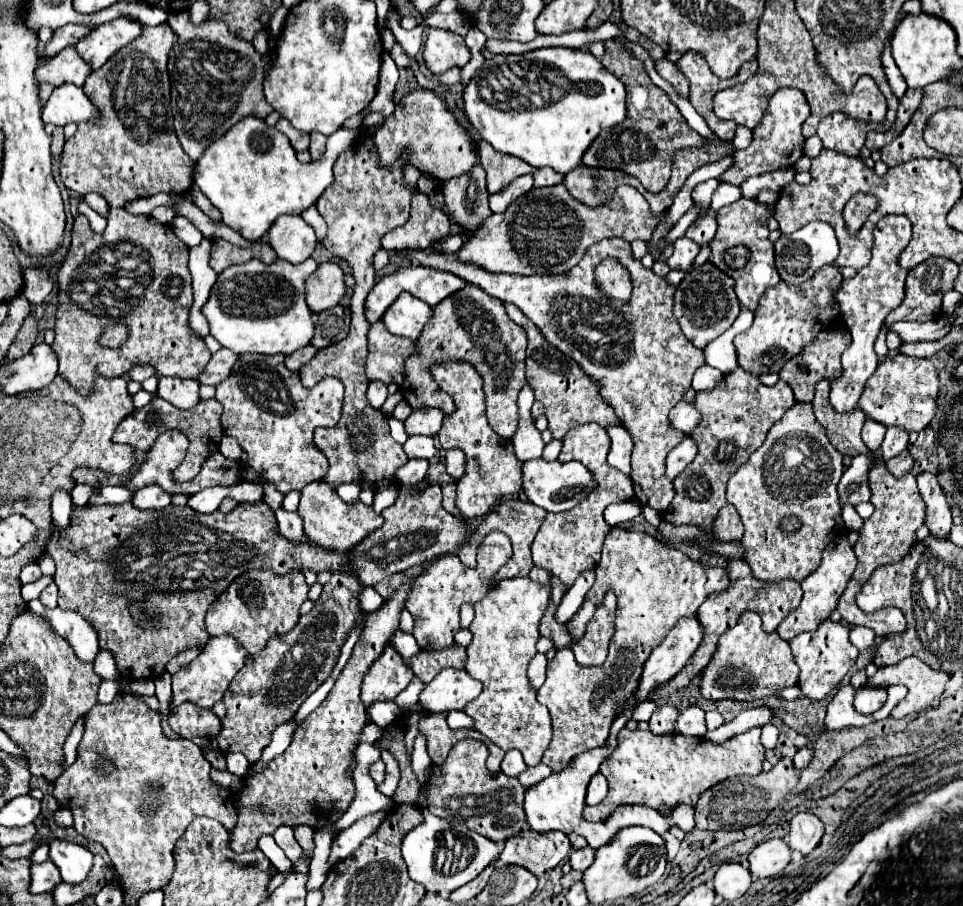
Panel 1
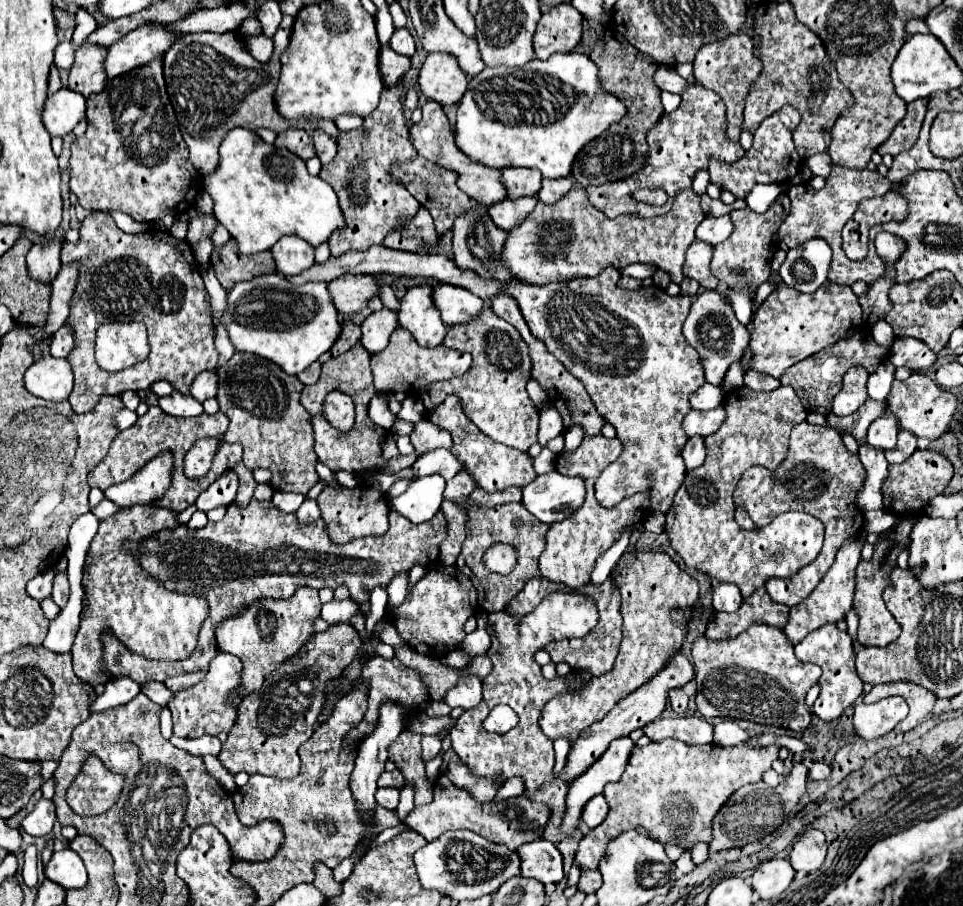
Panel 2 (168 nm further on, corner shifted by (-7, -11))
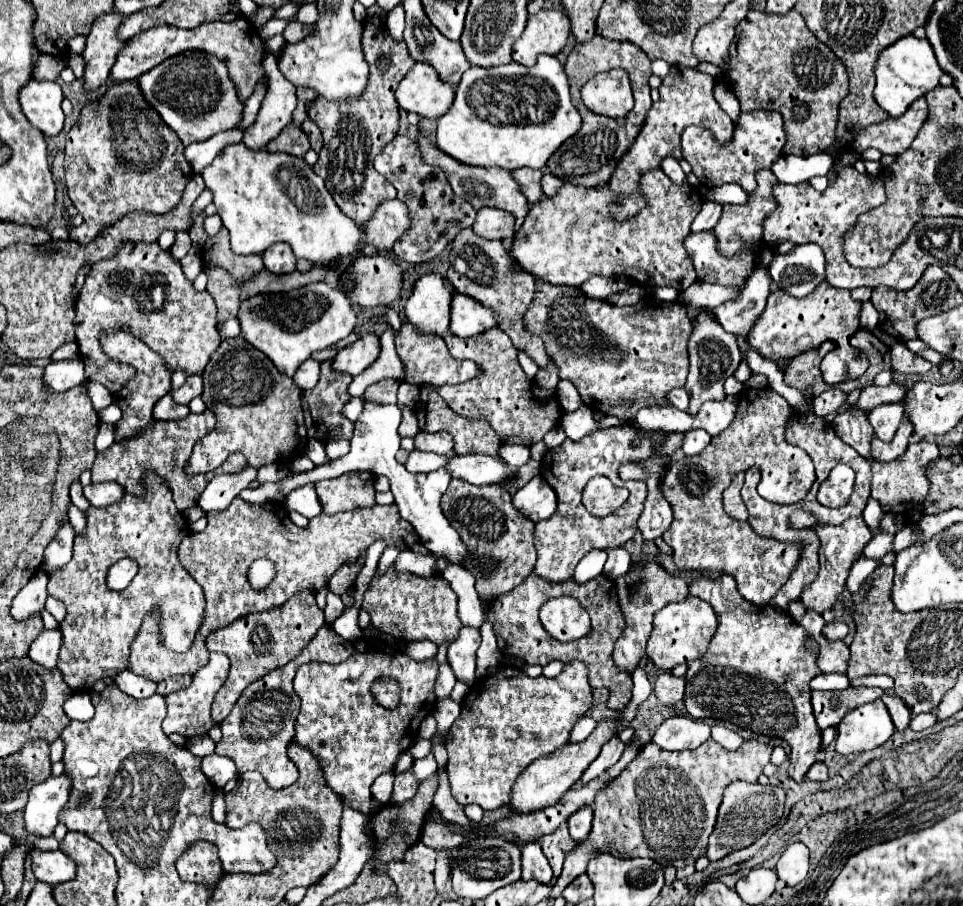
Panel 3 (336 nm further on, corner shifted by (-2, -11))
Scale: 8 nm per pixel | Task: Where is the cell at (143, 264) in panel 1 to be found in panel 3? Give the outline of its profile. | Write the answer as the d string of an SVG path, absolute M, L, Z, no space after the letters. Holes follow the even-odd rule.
M156 242L124 244L114 260L90 268L76 302L74 326L88 380L104 384L110 392L122 388L122 384L134 376L134 368L114 362L104 354L100 346L102 332L126 328L134 338L156 350L170 368L198 376L220 342L212 296L208 292L196 292L192 282L184 278L180 262L174 262L170 252L164 252Z

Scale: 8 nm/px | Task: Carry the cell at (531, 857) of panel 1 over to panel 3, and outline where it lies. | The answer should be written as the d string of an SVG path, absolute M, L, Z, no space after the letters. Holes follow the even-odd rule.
M530 842L522 848L522 880L536 880L540 884L550 884L552 868L538 848L538 842Z

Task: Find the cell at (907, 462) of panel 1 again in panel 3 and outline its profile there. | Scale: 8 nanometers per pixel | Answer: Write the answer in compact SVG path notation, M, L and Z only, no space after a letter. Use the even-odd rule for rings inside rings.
M910 442L908 450L892 462L872 462L872 498L876 498L884 512L908 512L914 504L926 498L930 482L926 480L926 464L938 458L940 450L934 442Z

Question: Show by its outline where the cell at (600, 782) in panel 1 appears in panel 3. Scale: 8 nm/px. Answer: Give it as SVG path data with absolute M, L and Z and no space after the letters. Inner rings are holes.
M582 808L578 812L574 812L574 816L570 816L568 820L568 830L570 830L570 838L580 844L592 828L592 808Z

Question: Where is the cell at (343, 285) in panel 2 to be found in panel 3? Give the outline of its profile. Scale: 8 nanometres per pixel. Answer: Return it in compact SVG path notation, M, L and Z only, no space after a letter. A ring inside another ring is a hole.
M374 254L374 256L358 256L358 260L354 260L354 280L358 280L358 292L346 292L352 302L360 306L378 306L378 304L390 306L402 292L404 276L398 262L394 262L388 256Z

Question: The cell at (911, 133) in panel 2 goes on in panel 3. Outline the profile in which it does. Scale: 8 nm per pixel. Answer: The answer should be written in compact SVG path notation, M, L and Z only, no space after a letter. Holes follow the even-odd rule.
M926 98L914 100L910 104L910 112L906 116L900 116L898 120L882 120L882 124L872 124L862 128L854 140L854 150L860 154L868 148L876 148L882 154L902 154L910 148L912 140L920 132L924 120L928 116L928 104Z

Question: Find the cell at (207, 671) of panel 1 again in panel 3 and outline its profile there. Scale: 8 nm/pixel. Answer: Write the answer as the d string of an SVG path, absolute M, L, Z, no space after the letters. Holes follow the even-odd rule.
M210 652L210 662L198 674L192 676L192 684L188 688L184 688L184 690L178 690L178 692L166 696L168 714L166 714L164 722L162 722L164 734L174 734L176 732L176 734L182 734L186 738L208 734L208 730L214 726L214 722L210 720L210 706L214 702L216 692L226 682L228 670L230 670L228 656L222 656L222 652Z

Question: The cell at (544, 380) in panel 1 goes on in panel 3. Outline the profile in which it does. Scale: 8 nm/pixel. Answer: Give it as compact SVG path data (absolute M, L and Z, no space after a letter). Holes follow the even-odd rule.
M466 228L458 232L456 240L452 242L448 280L452 282L456 292L476 298L478 302L494 308L498 312L498 328L512 338L518 350L526 350L534 358L534 362L540 368L544 368L548 366L548 354L544 350L544 342L540 336L528 332L524 326L524 314L532 302L536 286L528 272L512 272L510 266L512 266L510 254L500 240L494 240L494 242L482 240L480 236L474 236L470 228Z

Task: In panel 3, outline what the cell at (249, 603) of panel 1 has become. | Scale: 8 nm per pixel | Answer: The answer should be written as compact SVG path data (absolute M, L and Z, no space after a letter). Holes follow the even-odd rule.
M298 592L298 596L292 596L282 608L276 608L274 612L266 612L266 614L256 612L254 616L240 618L230 626L214 630L208 636L206 646L208 650L224 652L230 658L232 666L230 666L228 680L224 682L222 690L218 690L216 700L212 704L212 722L220 724L230 714L232 706L236 704L236 700L240 698L246 686L250 686L252 682L260 680L268 672L282 668L292 658L296 658L316 636L322 624L324 624L324 612L318 608L314 600L314 592Z

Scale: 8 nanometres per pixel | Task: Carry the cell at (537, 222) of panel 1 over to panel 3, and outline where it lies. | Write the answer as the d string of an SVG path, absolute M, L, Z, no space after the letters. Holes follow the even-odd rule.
M662 168L644 172L640 184L646 208L624 222L614 220L610 214L614 192L606 184L600 188L564 184L556 196L544 198L530 208L526 222L512 242L512 256L526 272L550 284L578 286L594 274L624 274L640 286L672 286L684 292L696 282L696 270L684 250L684 240L688 226L702 206L702 198L696 188L674 184Z

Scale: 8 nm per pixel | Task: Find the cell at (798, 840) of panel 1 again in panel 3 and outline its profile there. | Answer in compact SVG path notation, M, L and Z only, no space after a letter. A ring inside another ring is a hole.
M790 844L776 864L776 874L786 886L800 884L808 874L810 852L804 844Z

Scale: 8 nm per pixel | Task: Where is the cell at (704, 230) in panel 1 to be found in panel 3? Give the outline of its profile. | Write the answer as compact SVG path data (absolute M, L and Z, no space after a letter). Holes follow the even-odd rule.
M704 202L698 216L694 218L692 222L692 232L706 232L706 230L712 230L714 224L718 222L722 214L722 206L720 204L714 204L714 202Z

